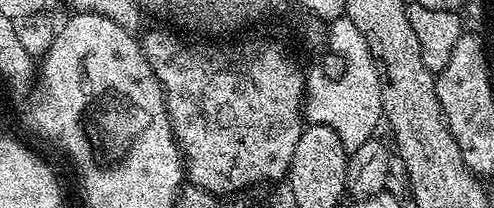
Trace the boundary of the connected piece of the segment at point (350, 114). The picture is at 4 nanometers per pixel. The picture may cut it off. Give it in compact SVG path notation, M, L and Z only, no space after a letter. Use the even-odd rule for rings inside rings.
M347 17L328 23L328 42L324 53L317 67L307 68L302 111L309 124L317 123L334 129L345 150L355 153L382 123L384 110L380 74L376 72L376 63L362 33L358 33L358 25Z

